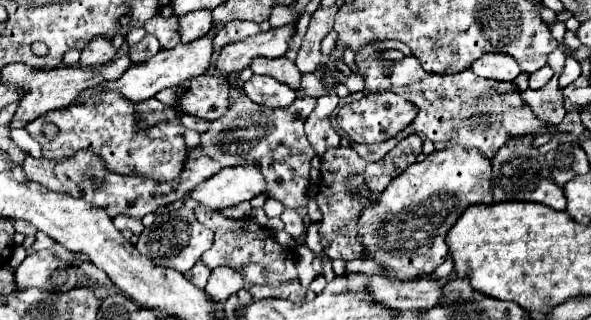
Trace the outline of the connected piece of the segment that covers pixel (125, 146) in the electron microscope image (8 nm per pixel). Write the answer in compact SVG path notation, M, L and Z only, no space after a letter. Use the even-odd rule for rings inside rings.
M100 90L100 94L76 98L70 106L40 116L36 122L28 124L26 130L34 140L40 142L42 154L48 160L60 160L74 156L78 150L90 150L102 158L108 170L120 174L140 174L158 182L170 182L178 178L188 156L184 126L180 126L178 120L140 128L140 120L136 118L136 104L128 102L128 98L116 90ZM44 124L58 126L56 138L46 140Z

